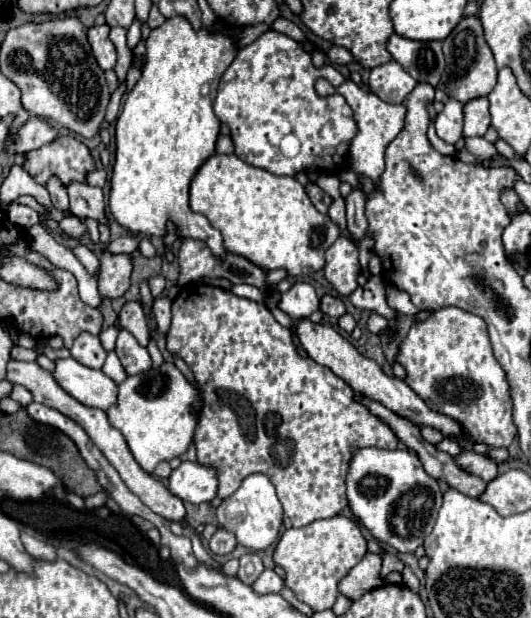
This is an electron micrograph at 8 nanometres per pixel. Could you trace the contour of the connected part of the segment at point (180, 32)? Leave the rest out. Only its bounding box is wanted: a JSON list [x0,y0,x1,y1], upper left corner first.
[109,17,243,259]

